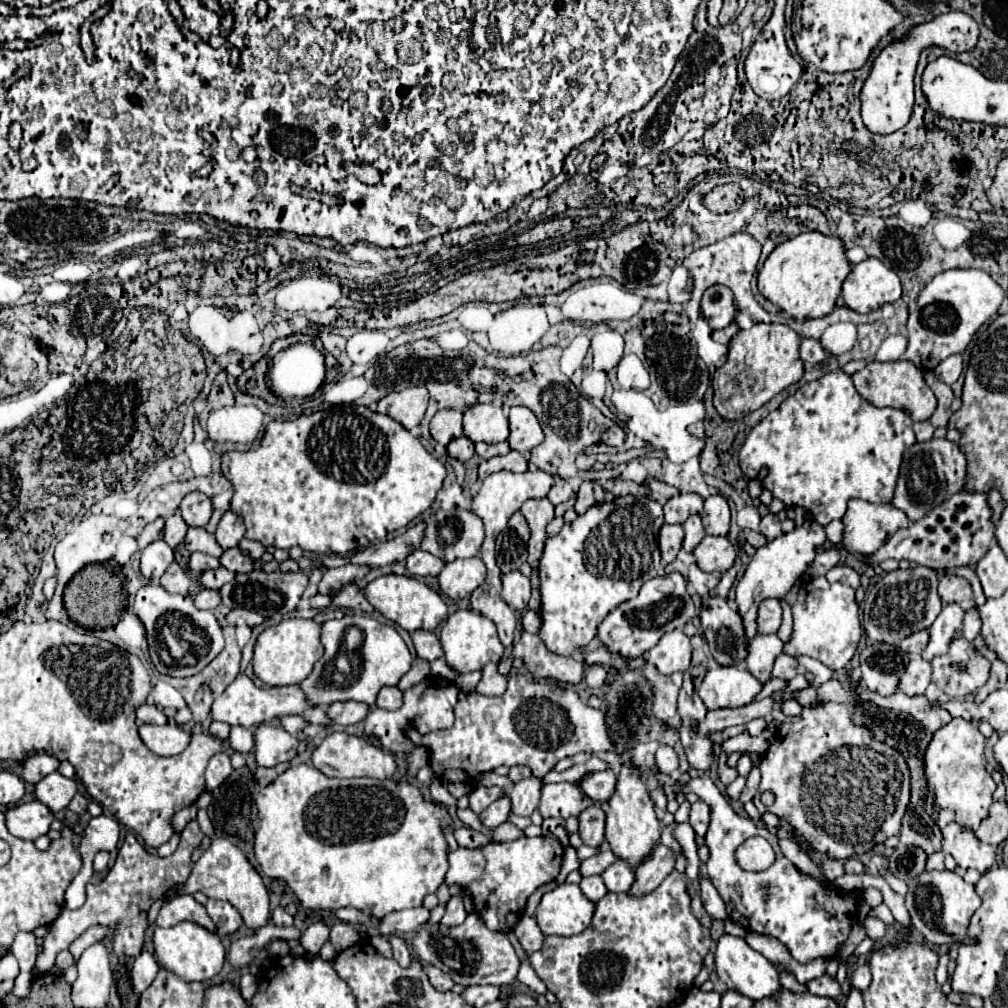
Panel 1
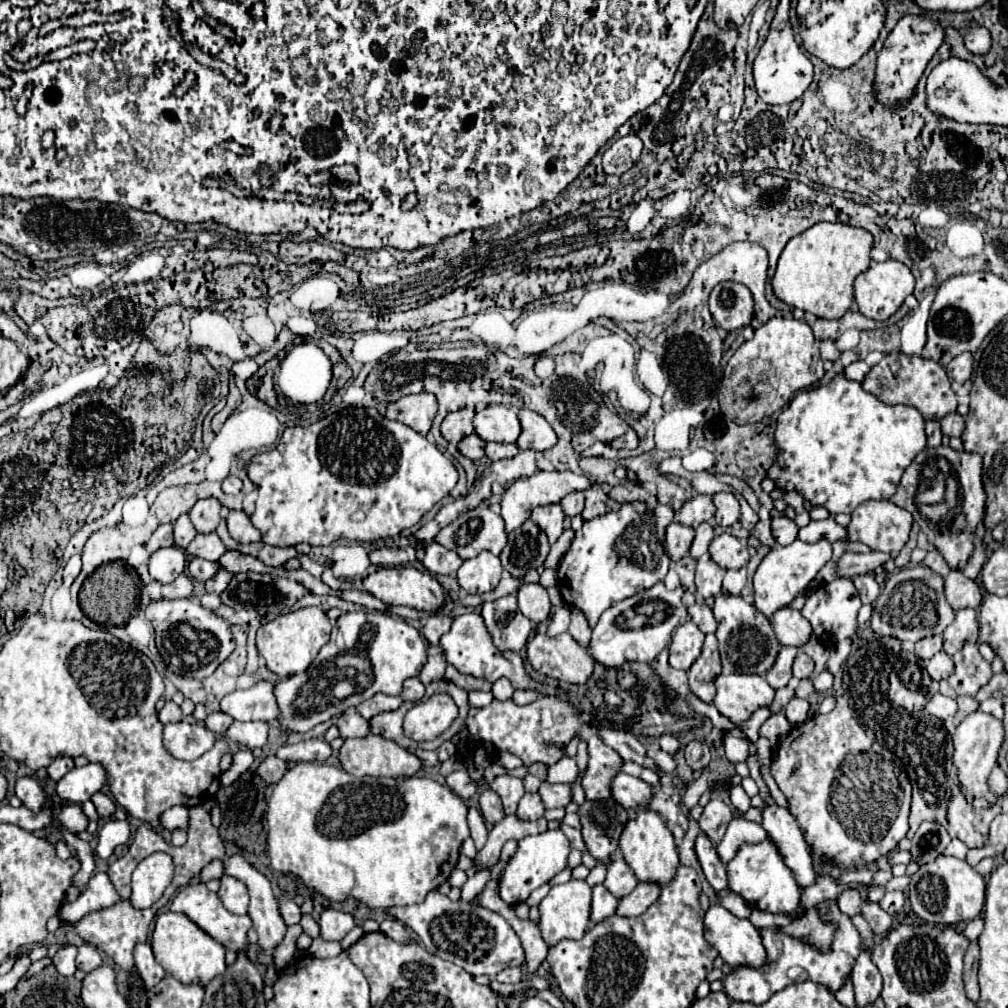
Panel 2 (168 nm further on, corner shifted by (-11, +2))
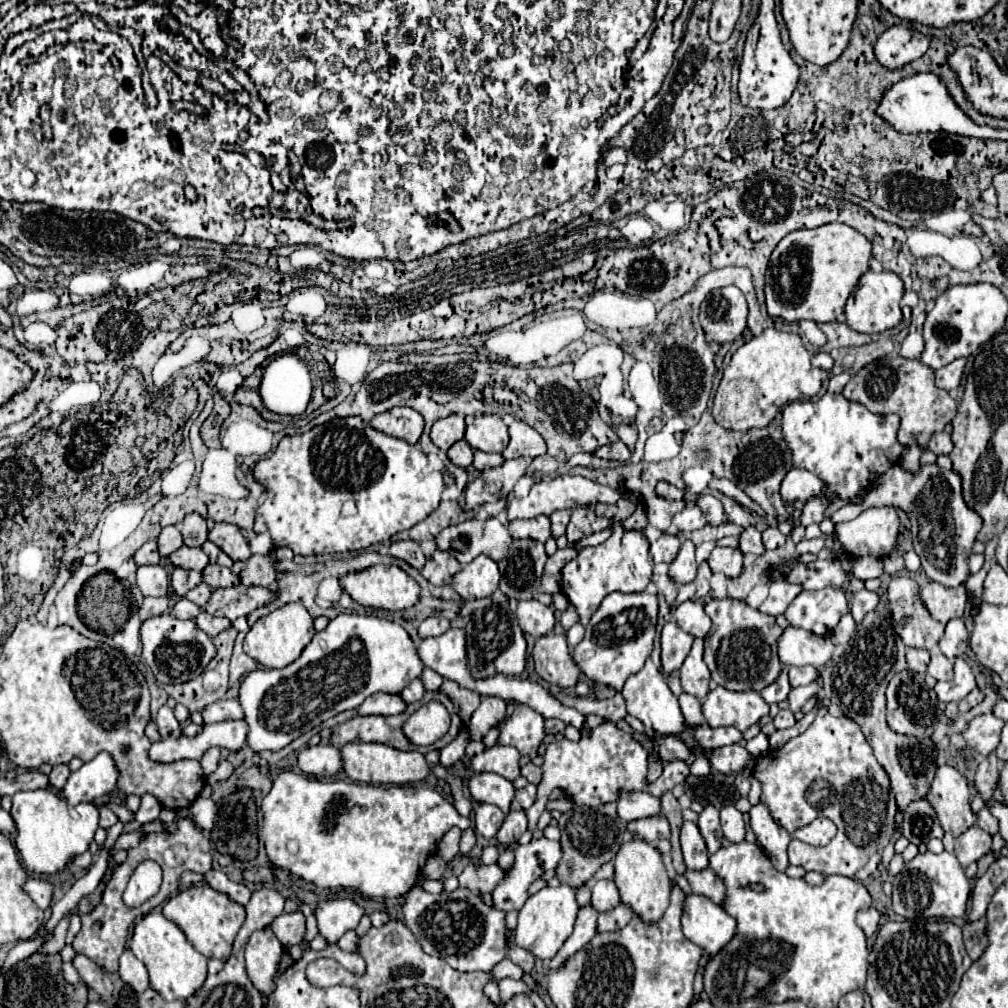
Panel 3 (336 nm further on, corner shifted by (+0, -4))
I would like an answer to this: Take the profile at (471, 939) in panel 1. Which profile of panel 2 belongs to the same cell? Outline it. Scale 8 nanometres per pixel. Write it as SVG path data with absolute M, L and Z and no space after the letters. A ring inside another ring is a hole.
M437 890L429 892L423 904L413 906L391 906L385 910L387 916L403 922L411 928L421 944L435 956L451 960L469 974L491 974L497 966L521 966L525 952L521 940L509 926L509 922L483 906L471 906L465 902L449 902L447 896Z

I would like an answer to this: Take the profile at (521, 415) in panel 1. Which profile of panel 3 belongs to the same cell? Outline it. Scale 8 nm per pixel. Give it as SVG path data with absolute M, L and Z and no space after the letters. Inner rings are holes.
M514 420L508 427L508 431L510 440L508 446L502 452L502 456L506 460L520 458L520 456L536 458L536 456L540 456L540 454L546 452L544 438L534 428L530 428L528 424L524 424L522 420Z

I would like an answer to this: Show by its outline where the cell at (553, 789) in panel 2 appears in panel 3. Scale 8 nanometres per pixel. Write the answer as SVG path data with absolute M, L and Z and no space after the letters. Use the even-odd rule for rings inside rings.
M526 784L524 788L518 788L516 790L516 800L522 804L524 810L528 810L536 800L536 786L534 784Z

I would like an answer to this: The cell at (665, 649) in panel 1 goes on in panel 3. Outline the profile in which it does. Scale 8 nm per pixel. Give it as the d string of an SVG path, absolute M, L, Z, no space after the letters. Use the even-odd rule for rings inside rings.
M670 620L668 624L664 624L660 644L662 644L662 670L666 674L672 674L682 666L682 662L690 652L692 640L694 638L688 632L684 632L676 622Z

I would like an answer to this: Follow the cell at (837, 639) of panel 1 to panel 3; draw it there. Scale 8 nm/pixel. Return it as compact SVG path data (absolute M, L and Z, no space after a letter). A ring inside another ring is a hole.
M822 588L814 592L800 592L784 612L786 620L818 636L828 634L838 620L848 612L848 602L842 588Z

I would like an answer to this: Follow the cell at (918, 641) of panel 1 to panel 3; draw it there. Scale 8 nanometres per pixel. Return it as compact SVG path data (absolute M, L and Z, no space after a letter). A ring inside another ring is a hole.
M908 648L906 650L906 660L908 660L908 670L926 672L926 666L928 666L928 660L930 660L930 652L928 650L920 650L920 648Z

